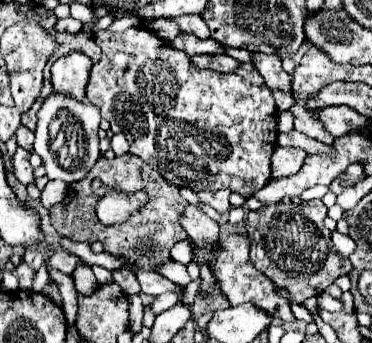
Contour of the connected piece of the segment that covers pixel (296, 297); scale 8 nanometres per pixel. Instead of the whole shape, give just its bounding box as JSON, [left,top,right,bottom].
[247,199,353,303]

